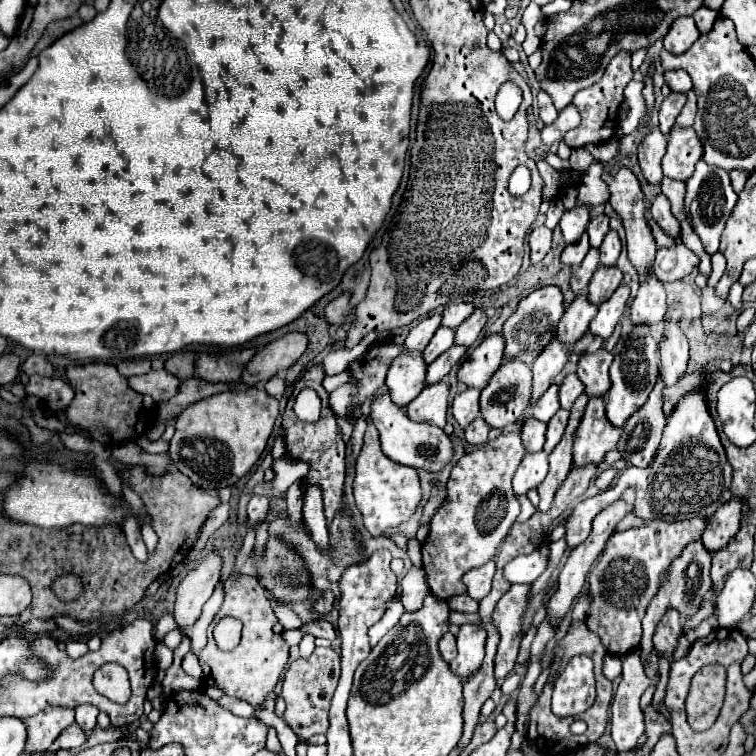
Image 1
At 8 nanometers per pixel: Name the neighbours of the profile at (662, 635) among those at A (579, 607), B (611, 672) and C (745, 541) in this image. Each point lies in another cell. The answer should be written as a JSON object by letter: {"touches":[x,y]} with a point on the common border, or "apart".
{"A":"apart","B":"apart","C":"apart"}

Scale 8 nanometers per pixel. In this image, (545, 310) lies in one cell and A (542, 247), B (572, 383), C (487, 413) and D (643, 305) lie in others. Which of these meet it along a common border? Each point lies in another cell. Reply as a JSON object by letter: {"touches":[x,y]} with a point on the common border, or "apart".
{"A":"apart","B":"apart","C":{"touches":[519,359]},"D":"apart"}

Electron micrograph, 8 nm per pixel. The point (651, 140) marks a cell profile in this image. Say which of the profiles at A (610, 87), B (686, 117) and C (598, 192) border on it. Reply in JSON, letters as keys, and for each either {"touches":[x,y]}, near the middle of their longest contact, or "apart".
{"A":"apart","B":"apart","C":"apart"}

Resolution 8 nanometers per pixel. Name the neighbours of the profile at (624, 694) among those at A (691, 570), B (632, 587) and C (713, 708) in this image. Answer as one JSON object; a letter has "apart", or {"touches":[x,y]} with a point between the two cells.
{"A":{"touches":[640,655]},"B":{"touches":[628,651]},"C":"apart"}

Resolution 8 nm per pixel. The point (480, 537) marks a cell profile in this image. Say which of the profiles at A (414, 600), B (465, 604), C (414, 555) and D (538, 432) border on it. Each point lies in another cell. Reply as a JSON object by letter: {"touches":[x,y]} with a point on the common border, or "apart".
{"A":{"touches":[426,579]},"B":{"touches":[455,594]},"C":{"touches":[421,555]},"D":{"touches":[521,440]}}

